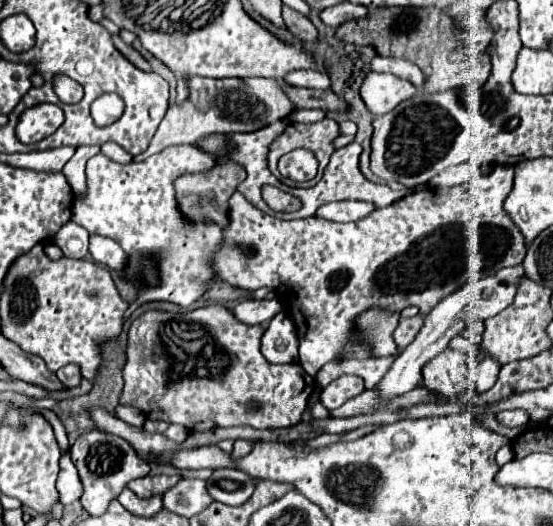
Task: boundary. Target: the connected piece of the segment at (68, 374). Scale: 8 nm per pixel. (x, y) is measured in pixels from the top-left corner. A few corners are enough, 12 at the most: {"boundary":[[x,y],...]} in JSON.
{"boundary":[[66,365],[56,371],[66,387],[80,383],[80,369]]}

